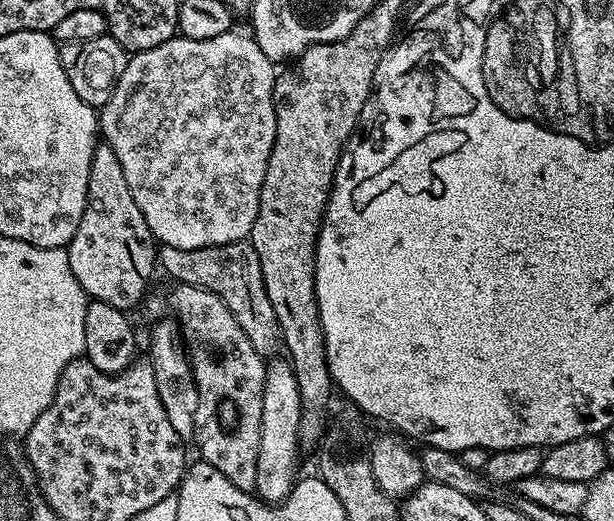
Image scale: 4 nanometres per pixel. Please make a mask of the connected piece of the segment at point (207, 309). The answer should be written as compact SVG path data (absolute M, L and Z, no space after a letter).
M176 283L168 295L168 307L179 328L181 340L192 362L194 381L198 389L198 417L194 444L200 450L199 458L214 465L226 481L238 485L238 489L255 492L258 481L258 437L262 433L262 389L266 359L255 351L234 313L223 303L222 298L192 284Z

